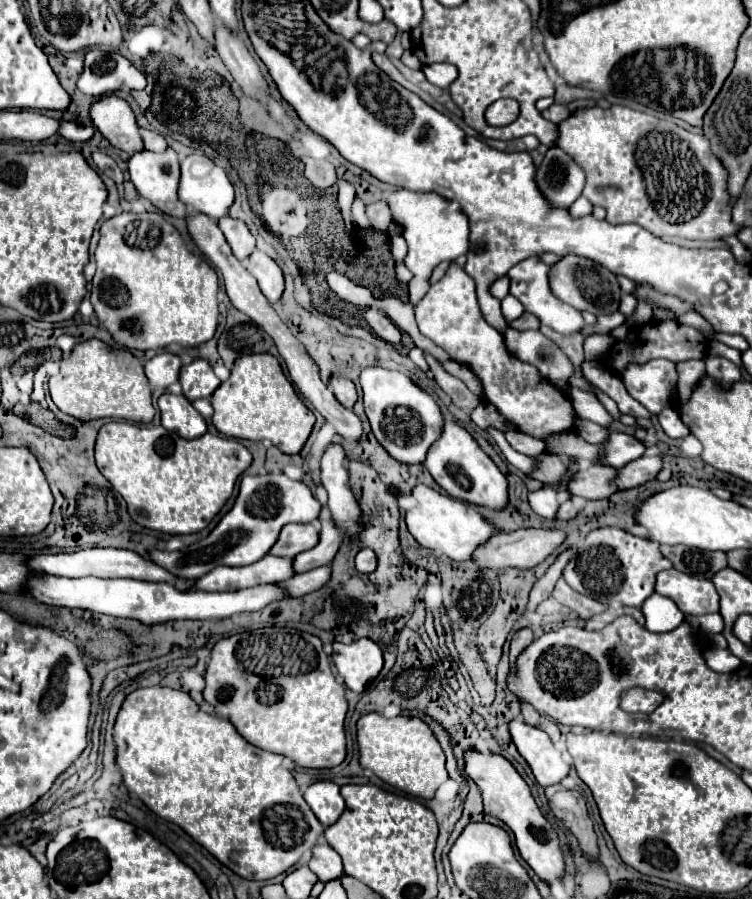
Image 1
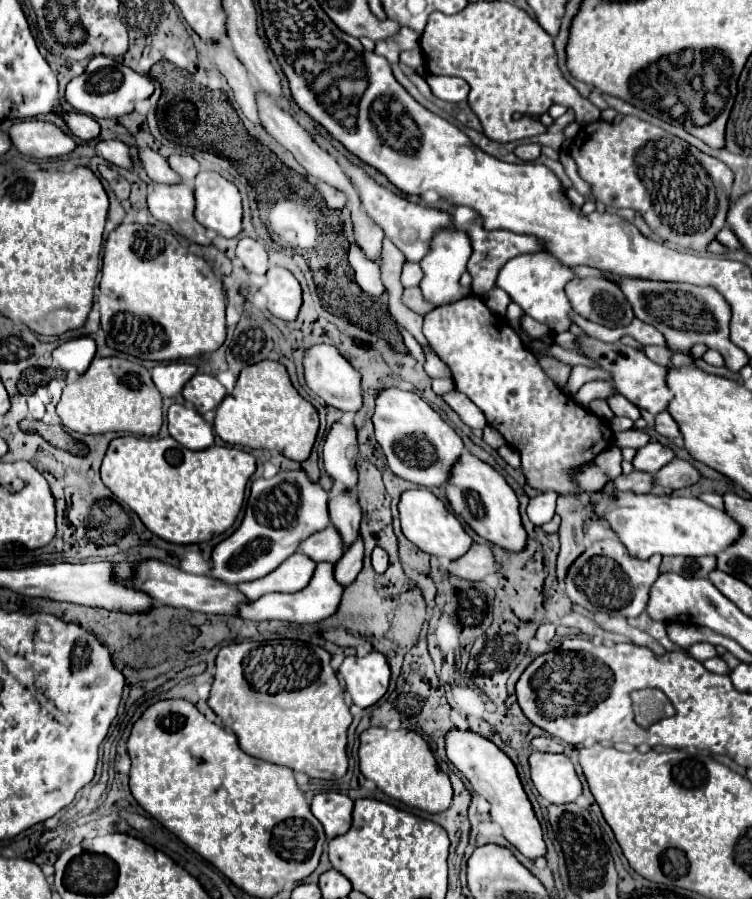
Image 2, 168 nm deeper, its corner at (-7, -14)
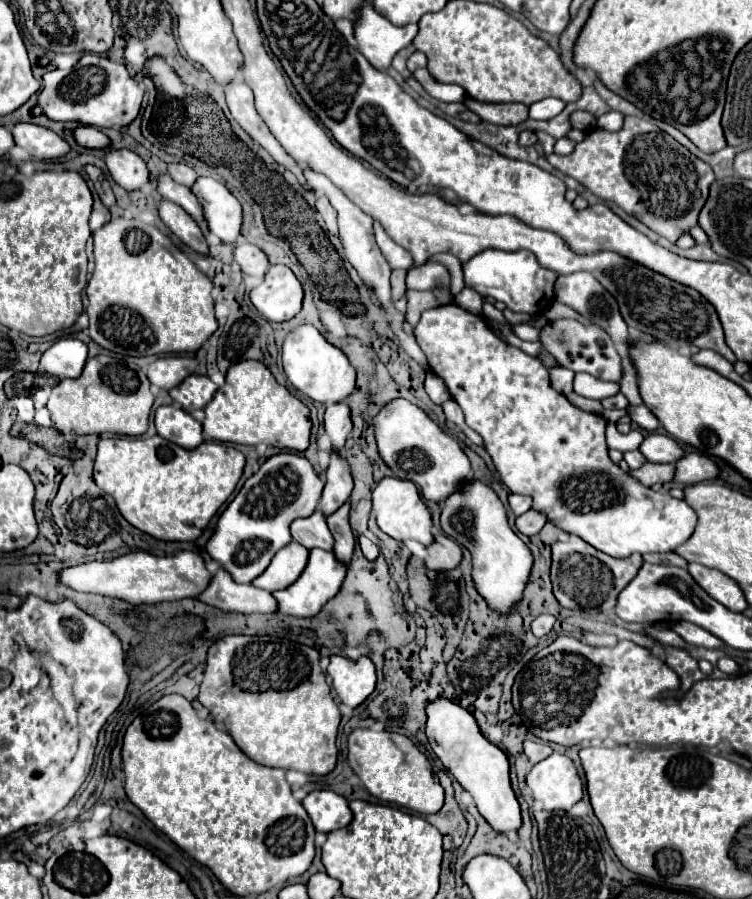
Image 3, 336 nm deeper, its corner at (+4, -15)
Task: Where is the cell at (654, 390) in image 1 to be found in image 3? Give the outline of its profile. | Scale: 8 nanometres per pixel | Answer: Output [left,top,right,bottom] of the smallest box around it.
[541,320,623,382]

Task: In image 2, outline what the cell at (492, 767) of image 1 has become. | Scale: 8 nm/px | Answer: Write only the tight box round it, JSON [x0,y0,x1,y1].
[446,729,546,859]

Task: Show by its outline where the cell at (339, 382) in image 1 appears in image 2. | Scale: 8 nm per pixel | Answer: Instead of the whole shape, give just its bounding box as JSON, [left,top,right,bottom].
[304,343,362,413]

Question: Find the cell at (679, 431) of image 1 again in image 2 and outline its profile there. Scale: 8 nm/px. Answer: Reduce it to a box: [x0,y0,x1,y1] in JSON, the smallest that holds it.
[654,411,680,439]

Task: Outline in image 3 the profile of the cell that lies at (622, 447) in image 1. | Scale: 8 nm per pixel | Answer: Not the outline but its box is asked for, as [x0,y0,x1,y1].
[639,434,683,464]

